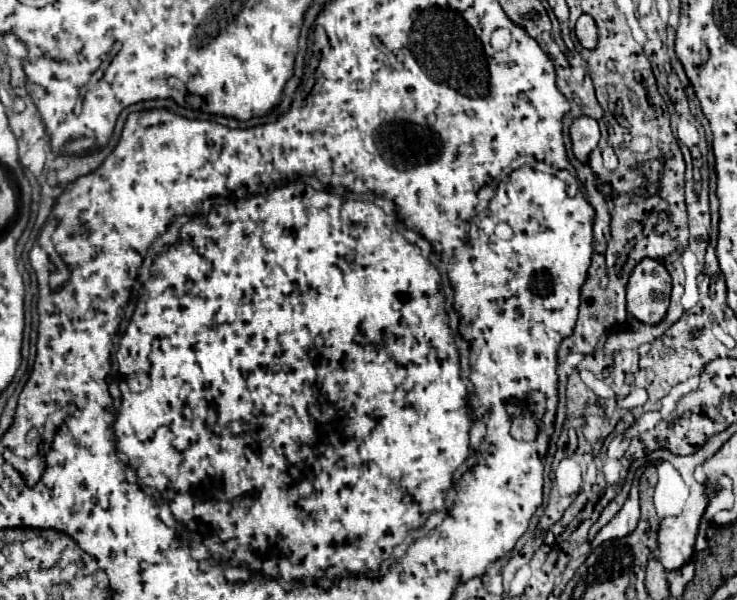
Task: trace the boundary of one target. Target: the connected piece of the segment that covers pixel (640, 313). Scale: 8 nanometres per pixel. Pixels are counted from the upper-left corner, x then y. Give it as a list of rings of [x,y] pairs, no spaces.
[[[643,258],[627,282],[627,310],[645,324],[663,320],[669,308],[671,276],[661,262]]]

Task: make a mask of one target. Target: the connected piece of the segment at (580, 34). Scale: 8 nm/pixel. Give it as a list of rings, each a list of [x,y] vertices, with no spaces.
[[[583,14],[577,20],[577,38],[583,48],[595,48],[597,46],[597,26],[591,16]]]

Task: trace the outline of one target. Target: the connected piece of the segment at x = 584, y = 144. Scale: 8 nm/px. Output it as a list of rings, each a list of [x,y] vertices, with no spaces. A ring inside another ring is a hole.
[[[577,116],[571,122],[569,128],[571,134],[571,142],[573,142],[573,154],[579,162],[587,164],[587,158],[591,154],[591,150],[597,146],[599,142],[599,126],[593,118],[589,116]]]

